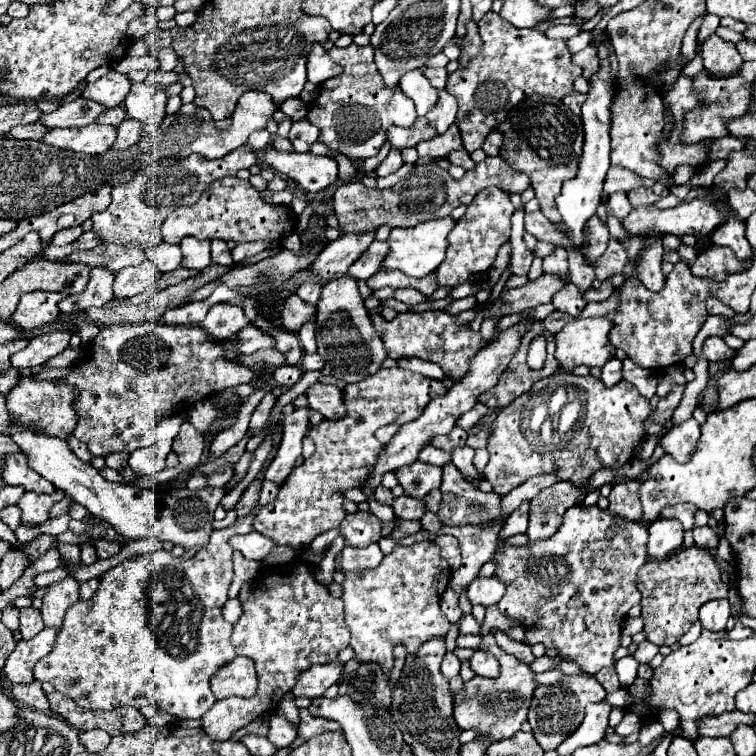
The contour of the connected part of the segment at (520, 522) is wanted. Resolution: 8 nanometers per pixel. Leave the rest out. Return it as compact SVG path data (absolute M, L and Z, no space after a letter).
M522 502L506 520L504 528L500 530L500 538L508 538L514 534L524 534L528 528L528 502Z

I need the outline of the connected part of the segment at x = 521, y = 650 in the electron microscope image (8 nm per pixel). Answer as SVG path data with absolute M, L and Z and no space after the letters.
M500 630L500 636L496 636L496 642L498 642L500 648L504 648L504 652L508 652L508 654L520 658L520 660L526 662L526 664L532 664L532 662L536 660L536 656L532 654L532 650L530 650L528 644L524 644L524 642L516 642L516 640L508 638L508 636L504 636L502 630Z

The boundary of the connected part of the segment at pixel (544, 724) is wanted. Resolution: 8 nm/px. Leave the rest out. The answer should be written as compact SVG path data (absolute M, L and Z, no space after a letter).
M588 674L564 676L558 684L536 688L536 696L532 700L532 708L528 712L528 722L534 730L538 744L548 752L556 750L584 720L584 708L590 702L602 702L606 698L604 686Z

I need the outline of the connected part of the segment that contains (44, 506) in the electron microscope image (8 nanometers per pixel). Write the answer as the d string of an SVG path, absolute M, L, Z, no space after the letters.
M26 492L26 496L20 498L20 510L22 510L22 522L38 526L50 520L50 508L64 498L64 492L56 494L36 494Z

